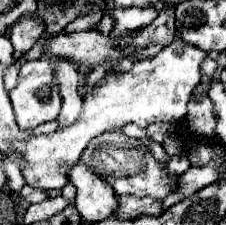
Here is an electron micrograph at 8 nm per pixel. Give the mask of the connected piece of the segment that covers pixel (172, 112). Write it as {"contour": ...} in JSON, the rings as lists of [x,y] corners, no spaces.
{"contour":[[[176,38],[170,46],[166,46],[164,50],[160,50],[154,58],[150,60],[142,60],[136,62],[136,66],[132,66],[130,72],[126,72],[122,78],[114,78],[114,76],[106,76],[96,88],[94,92],[88,92],[84,96],[84,114],[80,116],[80,122],[72,124],[70,128],[64,128],[62,132],[54,132],[50,136],[34,136],[26,142],[16,142],[16,148],[20,152],[24,152],[24,158],[28,160],[28,166],[24,168],[24,180],[28,186],[32,188],[42,188],[42,190],[60,190],[68,178],[66,172],[72,164],[78,162],[80,154],[86,150],[88,142],[104,132],[112,132],[112,130],[120,130],[126,124],[136,124],[140,128],[146,128],[154,122],[180,122],[186,118],[186,104],[190,100],[190,94],[194,90],[194,86],[200,82],[200,64],[208,58],[206,52],[196,50],[196,46],[182,42],[180,38]]]}

